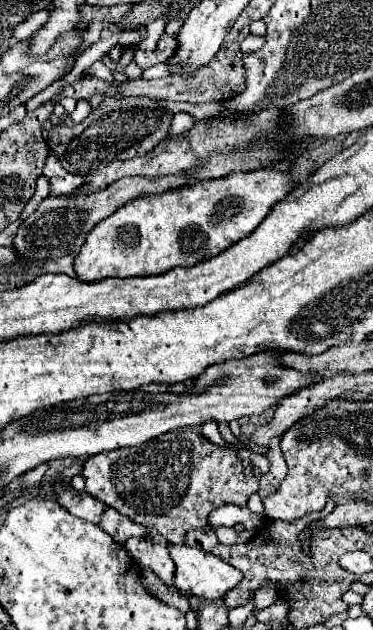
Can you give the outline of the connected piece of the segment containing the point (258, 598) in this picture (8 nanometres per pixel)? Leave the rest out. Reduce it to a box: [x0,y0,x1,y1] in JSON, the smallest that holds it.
[254,585,276,609]

